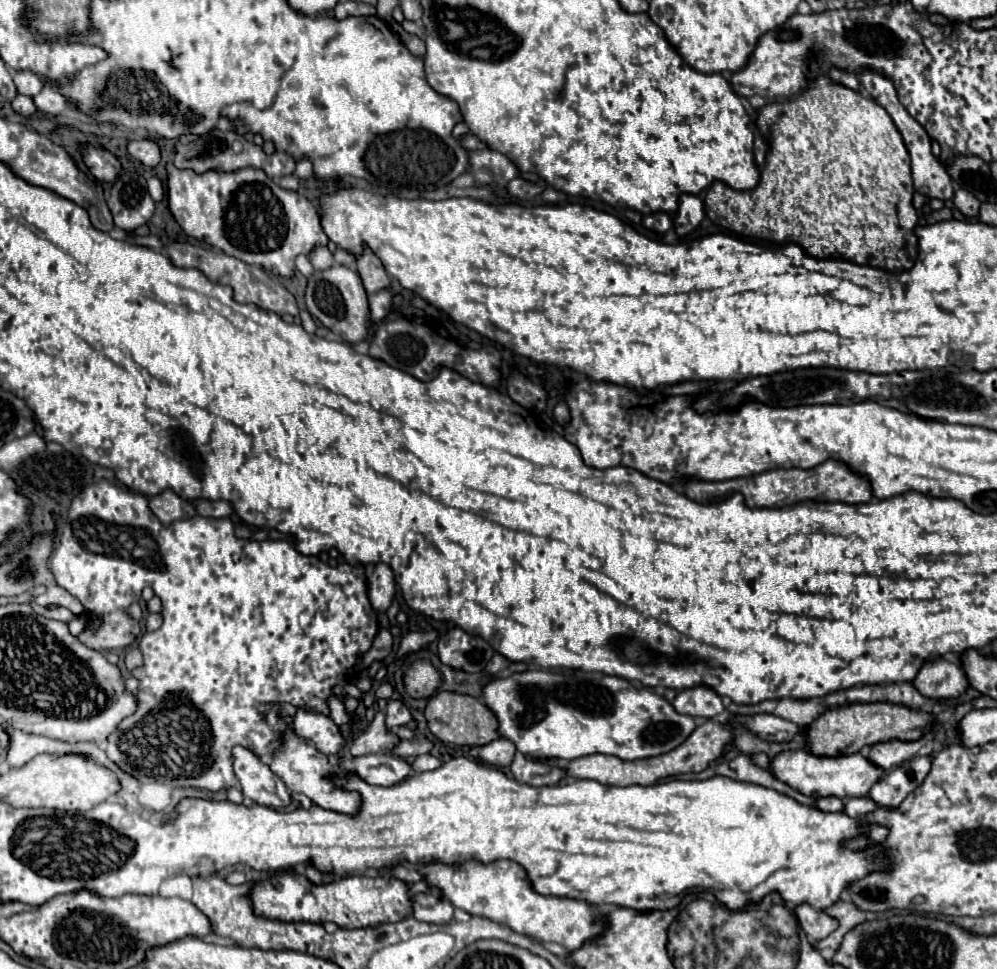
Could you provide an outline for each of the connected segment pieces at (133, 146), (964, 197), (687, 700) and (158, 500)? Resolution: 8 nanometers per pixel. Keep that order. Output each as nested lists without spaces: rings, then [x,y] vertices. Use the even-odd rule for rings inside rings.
[[[132,140],[128,142],[128,152],[144,166],[156,166],[160,162],[160,148],[152,140]]]
[[[958,190],[954,194],[954,204],[956,208],[966,216],[966,218],[978,218],[978,208],[980,208],[980,202],[974,194],[970,194],[968,190]]]
[[[704,686],[680,692],[676,696],[676,700],[672,702],[672,706],[680,714],[688,714],[688,716],[696,716],[696,718],[708,718],[708,720],[724,712],[722,698]]]
[[[166,490],[158,496],[152,496],[150,508],[160,518],[162,524],[170,524],[170,522],[182,520],[182,518],[192,518],[196,514],[196,508],[192,502],[182,500],[176,492],[170,492],[170,490]]]

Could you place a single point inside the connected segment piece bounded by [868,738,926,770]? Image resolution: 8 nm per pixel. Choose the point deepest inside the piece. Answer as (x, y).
(888, 754)

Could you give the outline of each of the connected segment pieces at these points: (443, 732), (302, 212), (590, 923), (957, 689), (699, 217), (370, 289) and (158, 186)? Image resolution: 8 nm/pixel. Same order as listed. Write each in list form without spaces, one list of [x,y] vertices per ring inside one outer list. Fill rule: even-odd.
[[[438,692],[424,710],[426,722],[430,732],[446,742],[446,744],[458,744],[458,746],[486,746],[494,740],[498,740],[498,720],[494,720],[494,714],[490,708],[486,708],[478,698],[454,694],[454,692]]]
[[[170,164],[168,166],[168,206],[176,222],[182,226],[182,230],[188,236],[200,242],[206,242],[250,266],[256,264],[272,276],[294,278],[296,256],[304,254],[310,258],[310,252],[314,248],[328,244],[328,238],[320,226],[320,216],[316,206],[296,192],[282,190],[274,180],[270,180],[262,170],[256,170],[256,168],[242,168],[230,174],[214,172],[214,170],[196,174],[190,170],[178,170]]]
[[[466,860],[462,864],[426,862],[418,872],[430,888],[436,888],[456,908],[506,924],[518,934],[530,934],[544,942],[562,944],[568,950],[580,948],[582,942],[598,936],[604,928],[604,918],[594,916],[590,904],[582,900],[536,894],[526,880],[524,868],[512,860],[496,860],[490,864],[482,864],[478,860]]]
[[[938,658],[922,666],[914,680],[914,686],[926,698],[952,700],[968,688],[968,680],[960,664]]]
[[[682,194],[678,202],[678,210],[674,214],[674,230],[678,236],[688,236],[694,232],[704,220],[704,204],[698,196]]]
[[[364,250],[364,254],[358,256],[356,270],[358,270],[368,294],[374,294],[374,292],[390,286],[390,278],[388,278],[382,262],[370,250]]]
[[[148,178],[148,192],[150,192],[154,202],[160,202],[164,198],[164,188],[162,188],[161,180],[158,178]]]

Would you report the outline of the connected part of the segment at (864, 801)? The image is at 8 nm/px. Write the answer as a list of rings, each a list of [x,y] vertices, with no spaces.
[[[862,796],[862,798],[846,798],[844,800],[844,804],[846,804],[846,814],[848,816],[854,816],[854,818],[858,818],[858,816],[864,816],[864,814],[870,814],[870,812],[876,812],[880,806],[878,804],[874,804],[874,800],[870,800],[868,796]]]

